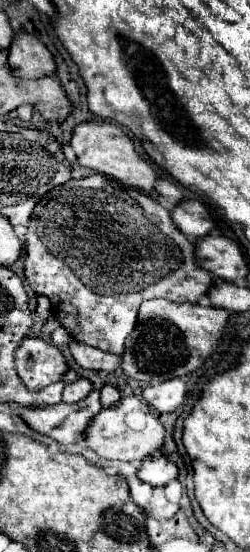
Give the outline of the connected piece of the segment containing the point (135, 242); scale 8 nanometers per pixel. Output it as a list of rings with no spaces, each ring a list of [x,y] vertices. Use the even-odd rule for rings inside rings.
[[[95,178],[69,180],[69,182],[53,188],[49,194],[45,194],[41,198],[41,202],[33,210],[33,216],[31,216],[27,234],[25,234],[25,256],[23,256],[23,260],[25,260],[25,278],[27,278],[29,286],[37,294],[43,294],[51,300],[55,316],[61,320],[63,328],[71,334],[71,338],[77,340],[77,342],[85,342],[89,346],[95,346],[99,350],[117,354],[117,356],[121,356],[123,350],[125,350],[125,338],[133,332],[133,326],[137,322],[137,310],[139,310],[141,302],[151,300],[151,298],[167,298],[167,300],[173,300],[173,302],[199,302],[199,298],[205,296],[209,286],[211,286],[211,274],[195,264],[193,242],[189,242],[187,236],[177,230],[177,226],[171,220],[171,212],[161,208],[153,198],[149,198],[145,194],[139,194],[137,190],[121,188],[115,182],[101,180],[101,178],[97,178],[97,180]]]

